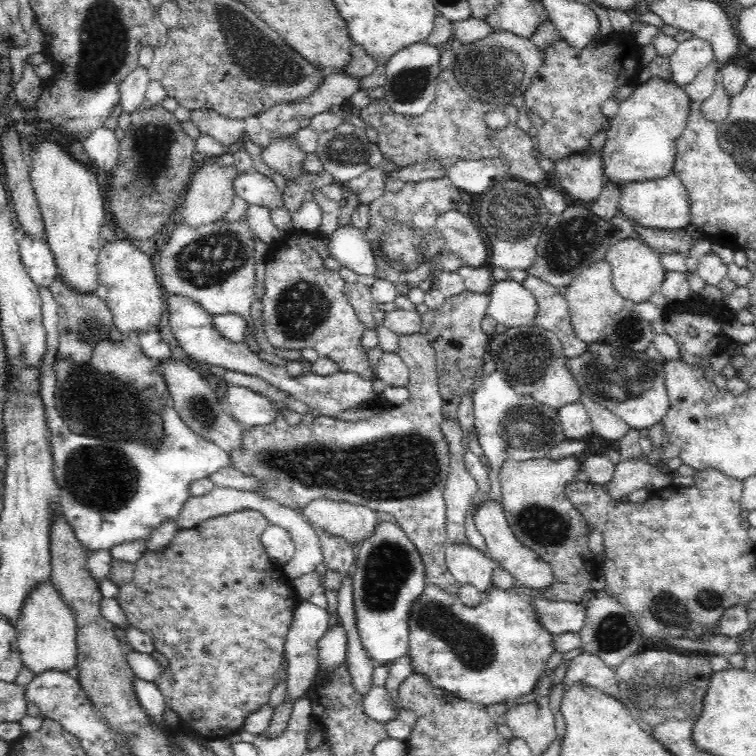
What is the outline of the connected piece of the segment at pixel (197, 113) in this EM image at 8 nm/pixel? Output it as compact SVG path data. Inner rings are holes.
M194 109L190 120L198 126L201 134L211 136L226 147L240 140L246 128L244 120L229 120L212 109Z

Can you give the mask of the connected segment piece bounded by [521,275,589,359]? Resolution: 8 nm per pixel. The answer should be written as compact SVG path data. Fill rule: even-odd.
M528 275L521 285L529 290L537 302L533 324L553 332L560 339L566 358L574 358L589 350L589 345L580 340L574 332L567 300L561 288L532 275Z

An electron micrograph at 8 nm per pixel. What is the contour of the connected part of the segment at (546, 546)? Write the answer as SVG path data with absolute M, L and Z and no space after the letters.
M572 457L558 461L552 461L548 458L524 460L524 462L508 460L502 463L498 474L502 493L501 505L514 536L522 546L535 552L538 557L551 566L552 584L550 588L540 593L540 596L552 601L574 602L576 604L582 603L582 596L591 589L590 578L595 576L598 566L594 553L588 547L590 530L588 530L586 519L583 518L579 510L576 510L564 492L567 485L576 481L580 469L582 469L580 463Z

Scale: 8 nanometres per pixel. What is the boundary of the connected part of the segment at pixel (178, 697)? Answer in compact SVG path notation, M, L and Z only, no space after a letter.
M242 509L238 512L232 512L232 514L210 518L192 530L176 531L170 544L162 552L144 550L140 560L134 564L113 560L107 576L107 579L118 587L116 599L125 612L130 626L147 634L152 639L155 650L166 656L170 663L168 668L164 669L161 676L153 683L163 695L165 706L178 714L180 724L182 720L182 724L206 726L210 730L210 734L204 737L206 740L225 738L241 730L246 718L269 702L272 688L278 682L287 682L288 680L287 666L284 660L285 642L293 621L296 604L300 599L296 596L296 591L290 580L284 576L284 569L278 564L274 564L273 560L265 554L259 541L259 538L265 535L268 525L267 518L252 509Z

